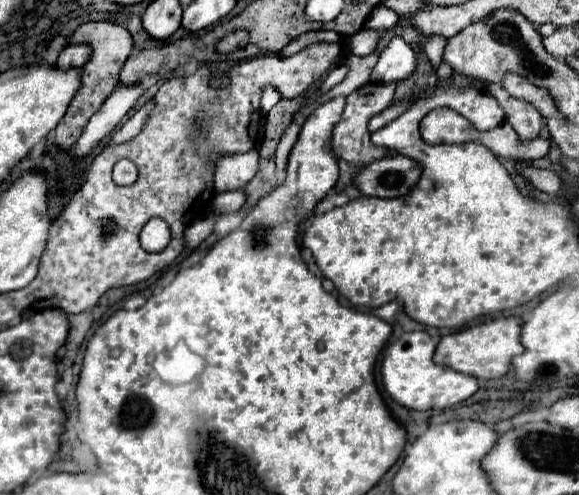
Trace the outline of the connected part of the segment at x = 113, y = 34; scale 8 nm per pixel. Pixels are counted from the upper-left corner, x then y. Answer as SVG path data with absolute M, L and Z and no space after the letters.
M88 22L88 24L82 24L74 32L74 36L70 38L70 44L78 44L78 42L90 42L92 58L82 70L82 88L72 98L68 114L60 120L60 124L54 130L54 140L56 140L56 144L60 148L70 148L80 138L80 134L84 132L84 126L88 124L92 114L104 104L104 100L118 86L120 70L122 70L126 58L130 56L130 50L132 50L132 44L134 44L132 34L126 28L122 28L118 24L112 24L112 22Z

